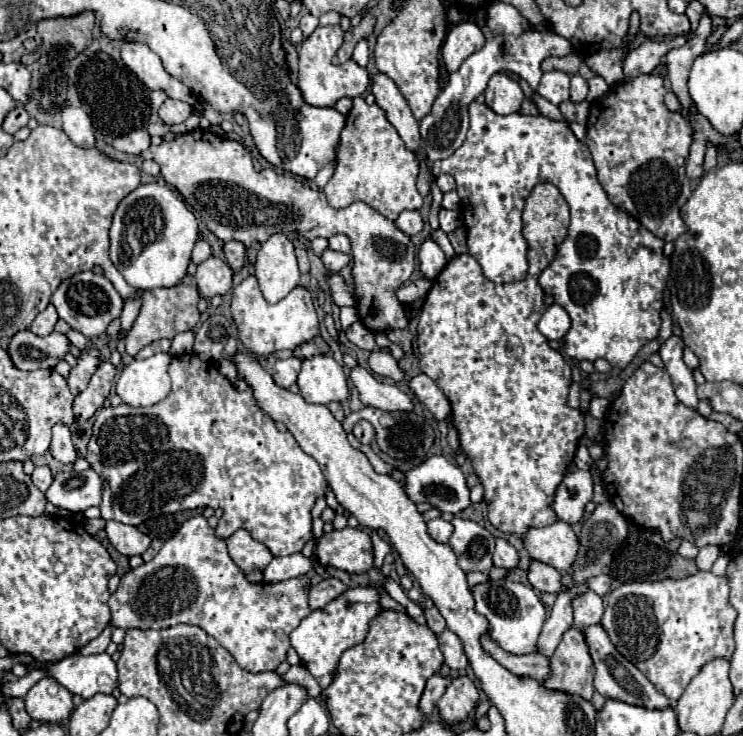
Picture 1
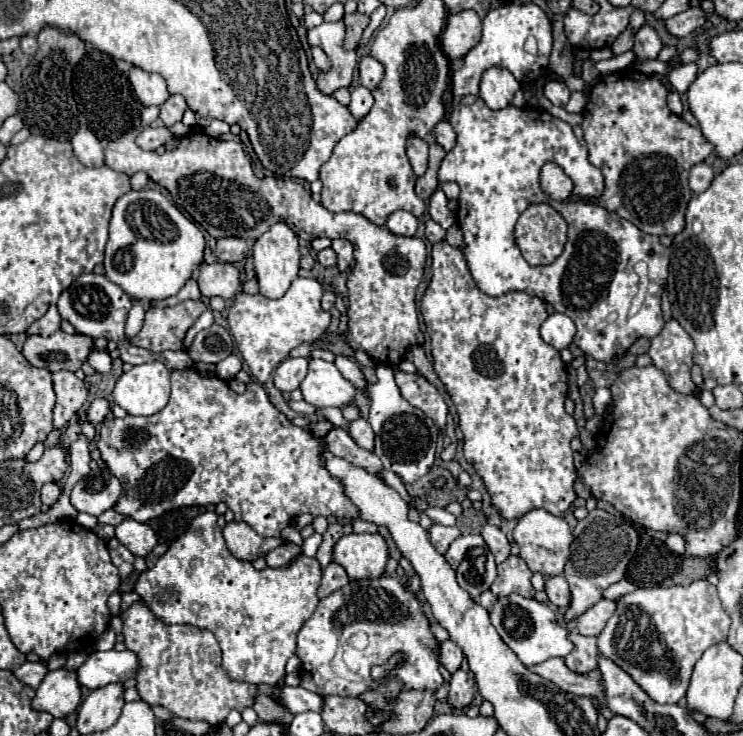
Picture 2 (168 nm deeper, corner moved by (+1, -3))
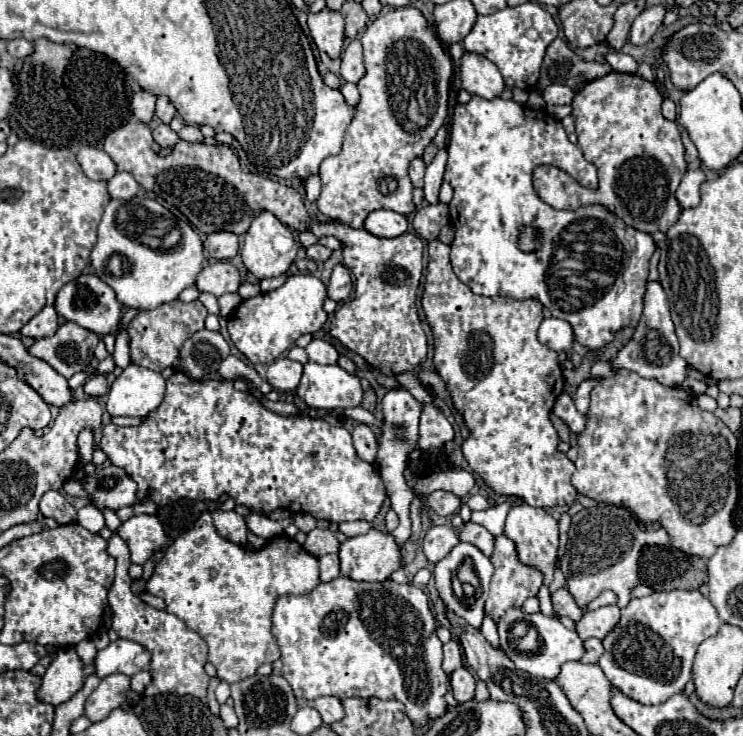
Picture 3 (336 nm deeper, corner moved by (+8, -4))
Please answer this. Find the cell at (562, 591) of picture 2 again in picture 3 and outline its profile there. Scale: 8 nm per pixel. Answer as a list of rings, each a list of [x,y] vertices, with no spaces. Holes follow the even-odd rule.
[[[559,589],[557,593],[551,595],[551,599],[553,599],[553,609],[559,615],[565,615],[573,621],[579,621],[583,617],[583,609],[575,603],[575,599],[571,597],[571,593],[567,589]]]

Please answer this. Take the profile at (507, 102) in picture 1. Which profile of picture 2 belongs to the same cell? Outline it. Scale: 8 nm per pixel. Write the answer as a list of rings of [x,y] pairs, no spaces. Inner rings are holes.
[[[490,68],[482,74],[482,92],[480,98],[492,110],[502,110],[510,106],[514,94],[520,90],[520,84],[506,68]]]

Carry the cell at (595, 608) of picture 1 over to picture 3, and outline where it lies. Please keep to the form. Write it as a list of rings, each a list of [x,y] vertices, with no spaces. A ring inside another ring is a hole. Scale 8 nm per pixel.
[[[617,605],[599,607],[599,609],[583,615],[583,619],[577,623],[577,633],[583,641],[591,639],[591,637],[605,639],[607,633],[611,633],[615,629],[619,619],[621,619],[621,609]]]

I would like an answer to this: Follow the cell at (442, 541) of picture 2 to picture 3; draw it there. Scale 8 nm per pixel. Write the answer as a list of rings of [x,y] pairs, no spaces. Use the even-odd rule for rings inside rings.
[[[431,527],[423,541],[423,551],[431,565],[441,561],[455,545],[459,543],[459,537],[453,527]]]

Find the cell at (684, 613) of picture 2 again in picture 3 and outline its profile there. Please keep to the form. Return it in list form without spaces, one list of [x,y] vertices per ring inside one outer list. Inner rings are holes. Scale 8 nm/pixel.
[[[663,591],[633,599],[625,609],[621,609],[619,625],[603,639],[605,653],[599,659],[599,667],[603,669],[607,679],[629,699],[643,705],[659,705],[671,695],[683,691],[685,683],[691,679],[691,667],[697,647],[707,637],[715,635],[721,623],[723,621],[719,621],[711,601],[705,599],[699,591]]]

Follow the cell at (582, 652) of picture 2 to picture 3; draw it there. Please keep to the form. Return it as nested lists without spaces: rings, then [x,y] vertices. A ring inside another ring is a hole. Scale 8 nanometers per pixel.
[[[587,639],[585,641],[587,645],[587,653],[583,655],[583,663],[597,663],[599,657],[603,655],[603,641],[601,639]]]

